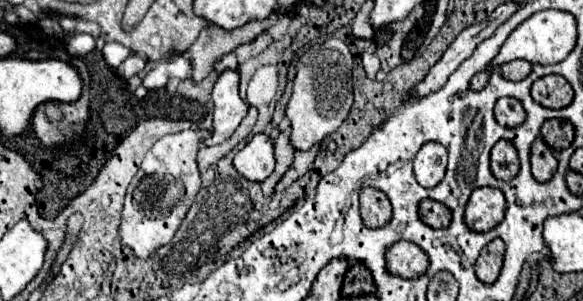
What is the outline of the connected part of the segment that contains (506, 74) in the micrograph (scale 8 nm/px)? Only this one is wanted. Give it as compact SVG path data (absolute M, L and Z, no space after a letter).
M516 59L516 61L502 63L502 65L500 65L500 73L502 73L502 77L508 79L508 81L520 81L520 79L524 79L530 71L532 71L532 65L530 65L530 63L524 63L522 59Z

